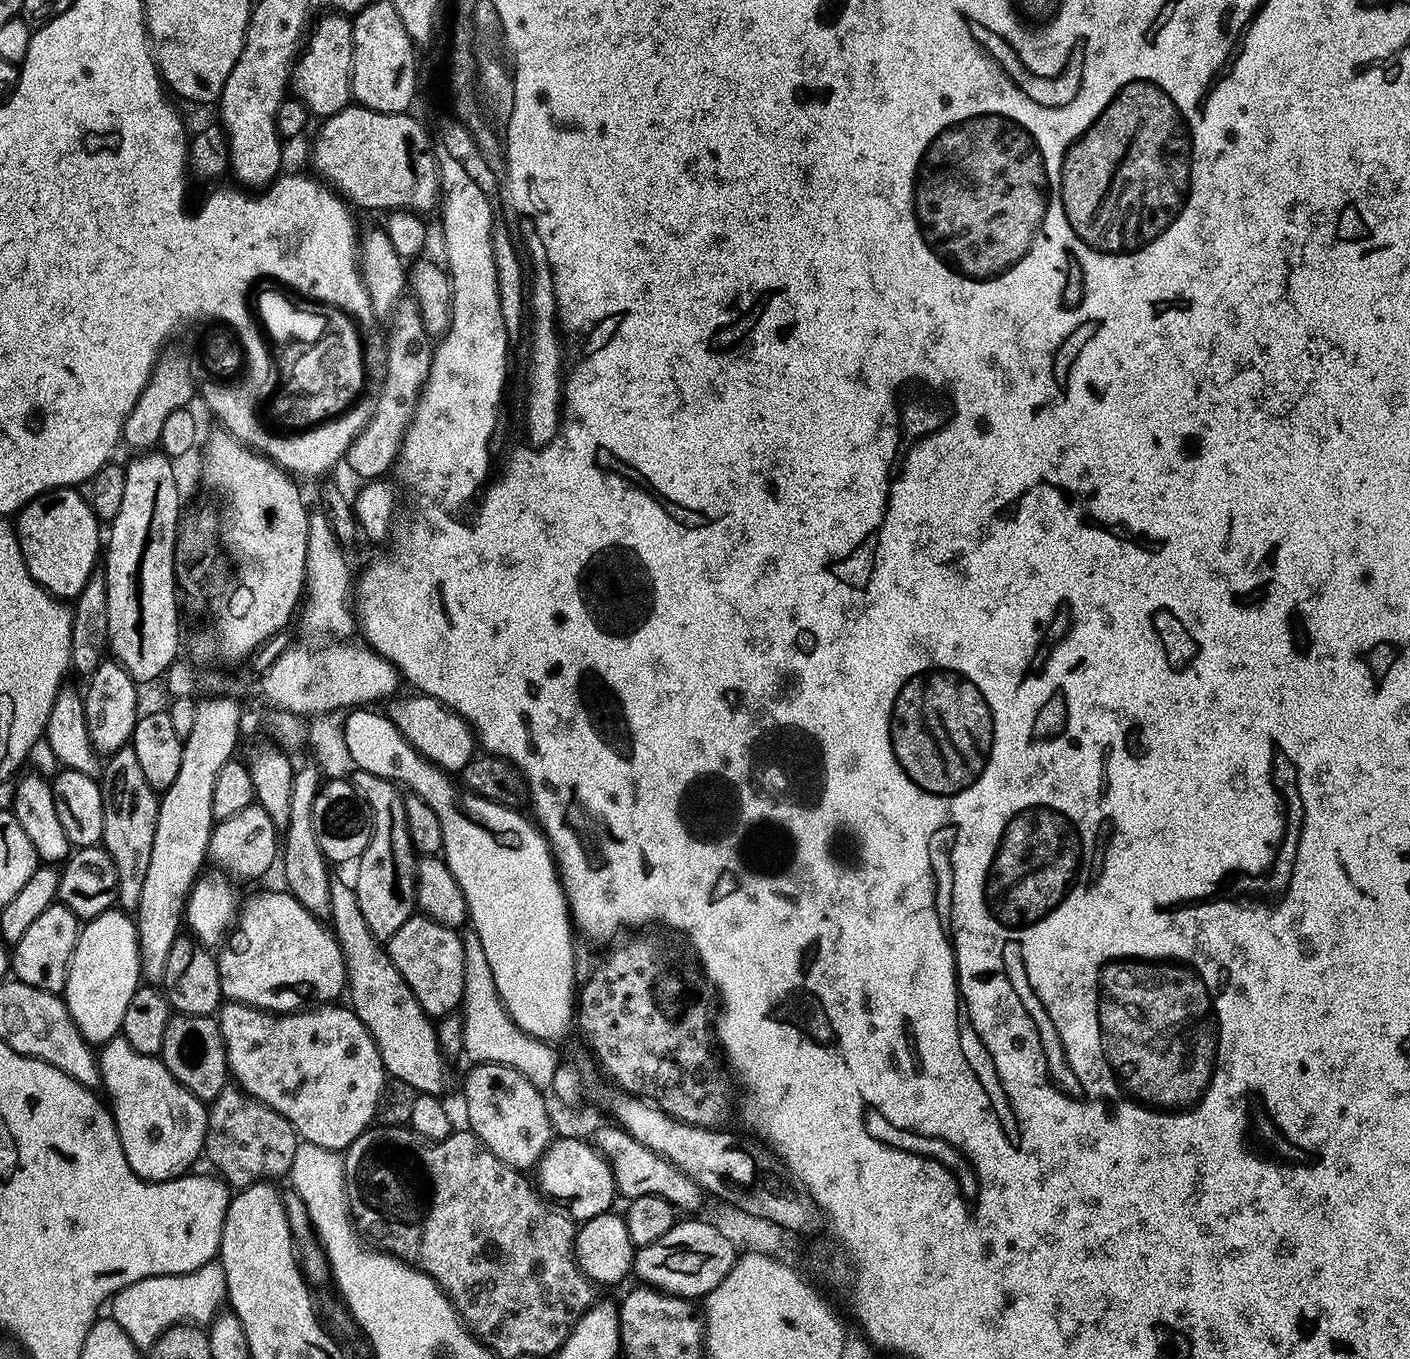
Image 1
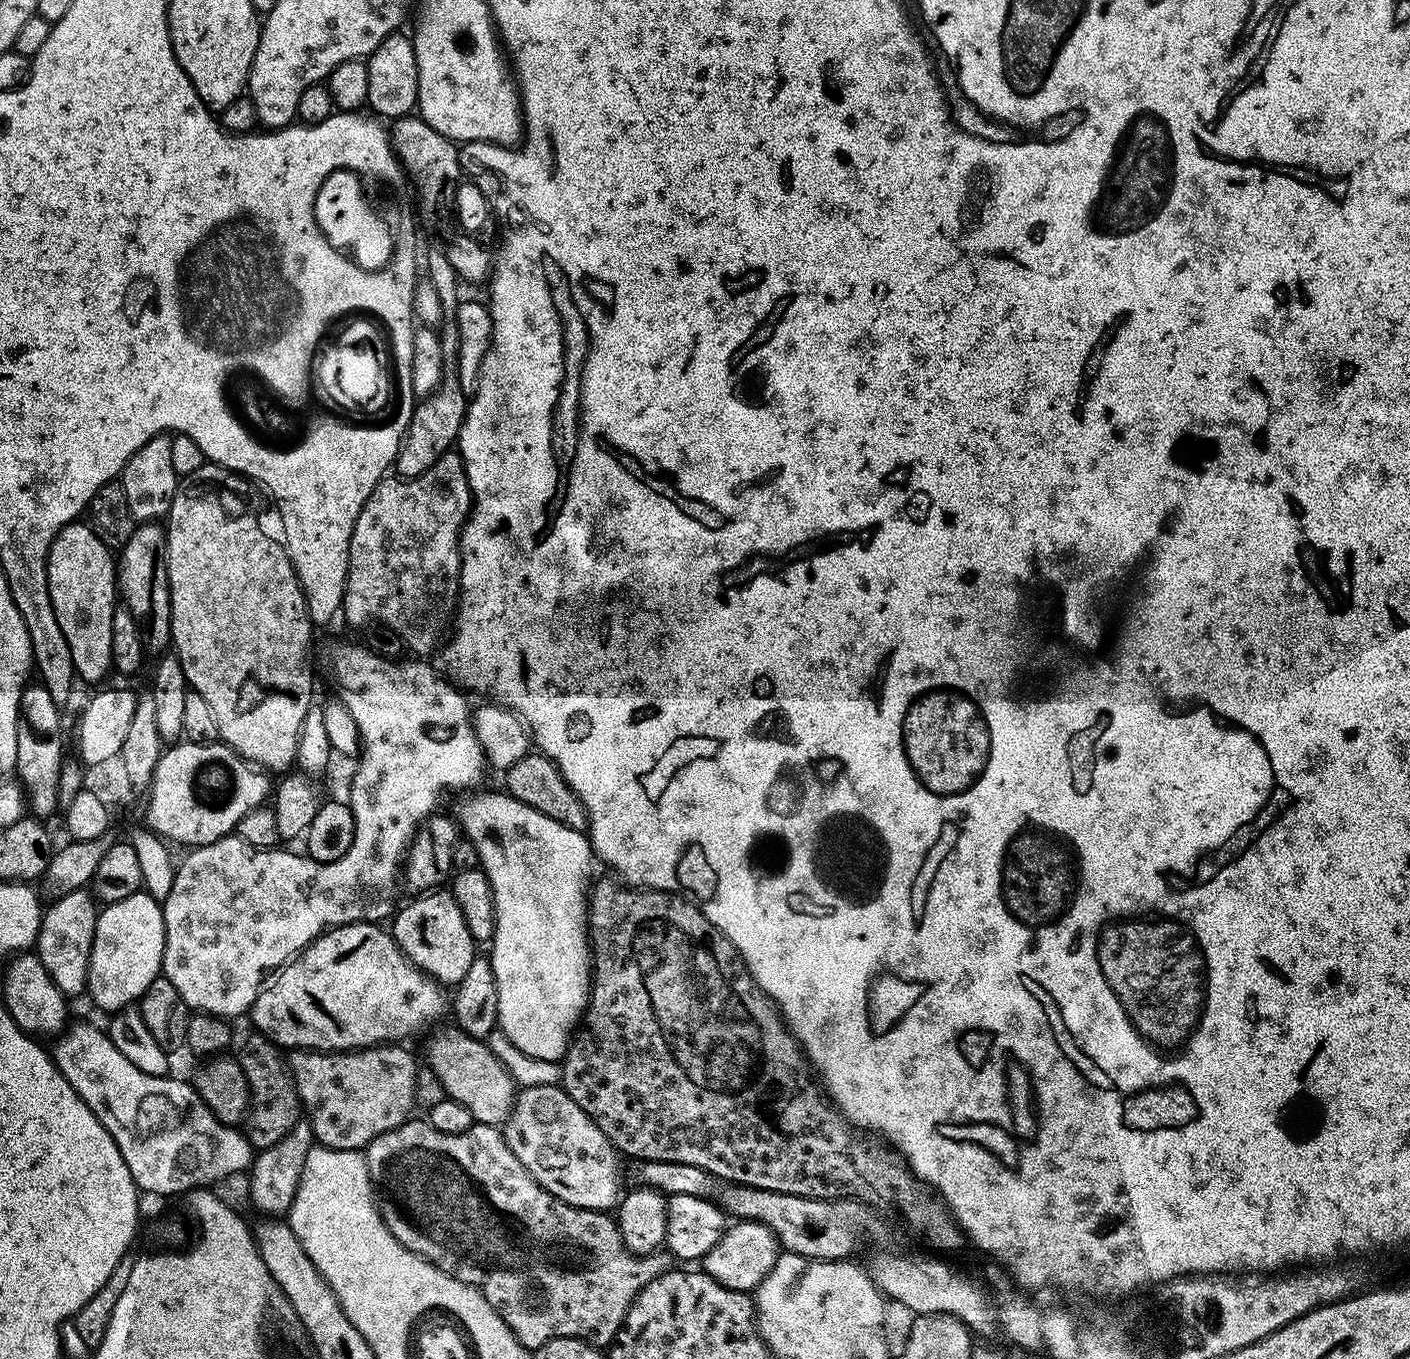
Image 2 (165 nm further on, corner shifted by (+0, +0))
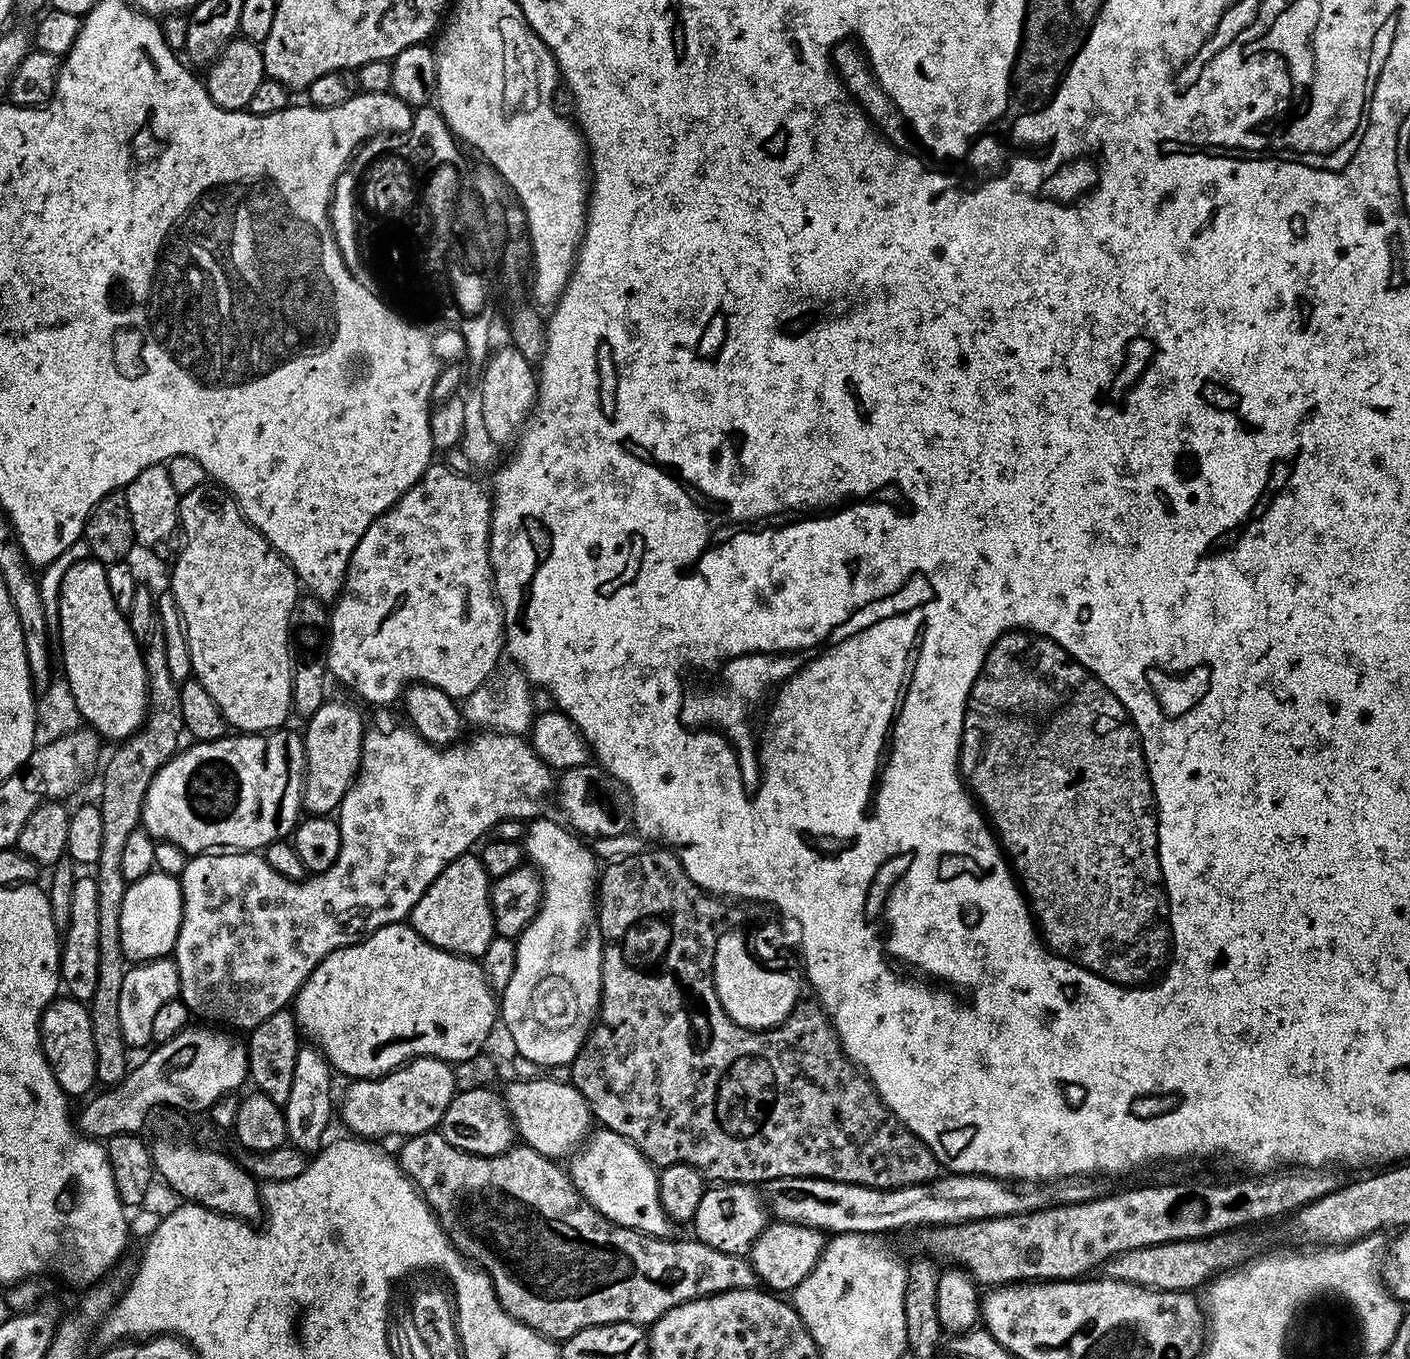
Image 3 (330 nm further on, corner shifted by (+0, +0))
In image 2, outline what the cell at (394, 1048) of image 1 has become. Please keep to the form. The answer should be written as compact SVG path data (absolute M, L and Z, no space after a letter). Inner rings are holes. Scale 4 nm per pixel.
M457 1026L439 1028L437 1027L431 1033L433 1036L428 1040L426 1064L444 1087L445 1097L466 1106L475 1123L503 1125L512 1113L512 1105L516 1102L518 1091L516 1081L512 1079L502 1062L489 1050L483 1039L476 1039Z

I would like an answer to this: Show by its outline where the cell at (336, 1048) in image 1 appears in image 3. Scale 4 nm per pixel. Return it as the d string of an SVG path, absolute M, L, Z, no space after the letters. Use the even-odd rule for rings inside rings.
M420 1056L410 1060L401 1068L395 1068L384 1076L377 1076L371 1080L353 1079L352 1084L344 1092L344 1097L338 1100L338 1116L344 1119L351 1135L356 1138L383 1138L398 1136L407 1138L417 1136L423 1132L439 1129L442 1114L446 1114L446 1106L450 1106L456 1097L455 1074L453 1065L446 1060L439 1060L433 1056Z

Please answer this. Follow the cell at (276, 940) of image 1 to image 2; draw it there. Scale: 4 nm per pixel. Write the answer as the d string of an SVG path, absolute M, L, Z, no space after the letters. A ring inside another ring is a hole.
M376 922L327 929L301 955L279 969L274 979L272 985L269 983L256 993L250 1019L259 1035L268 1037L284 1050L350 1052L358 1048L374 1048L378 1044L404 1042L407 1036L423 1028L431 1029L444 1012L445 989L422 969L414 967L404 957L391 931Z

